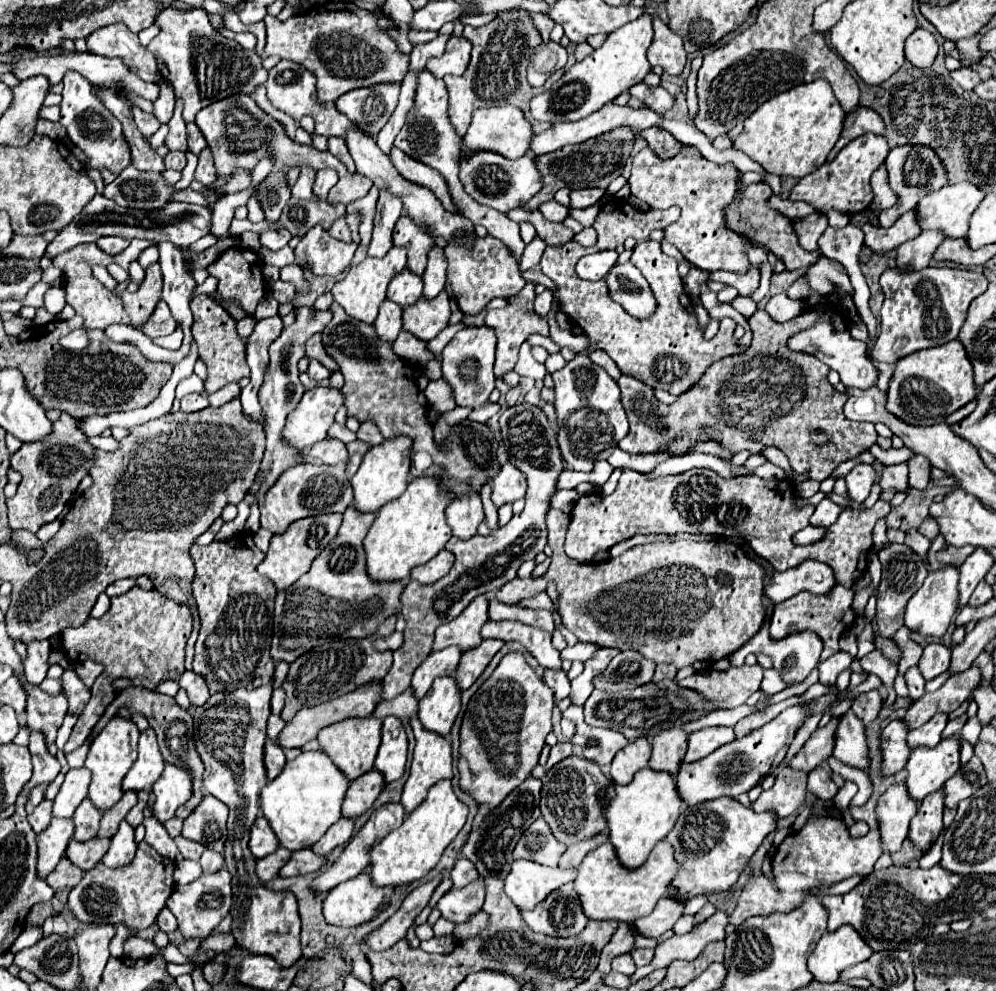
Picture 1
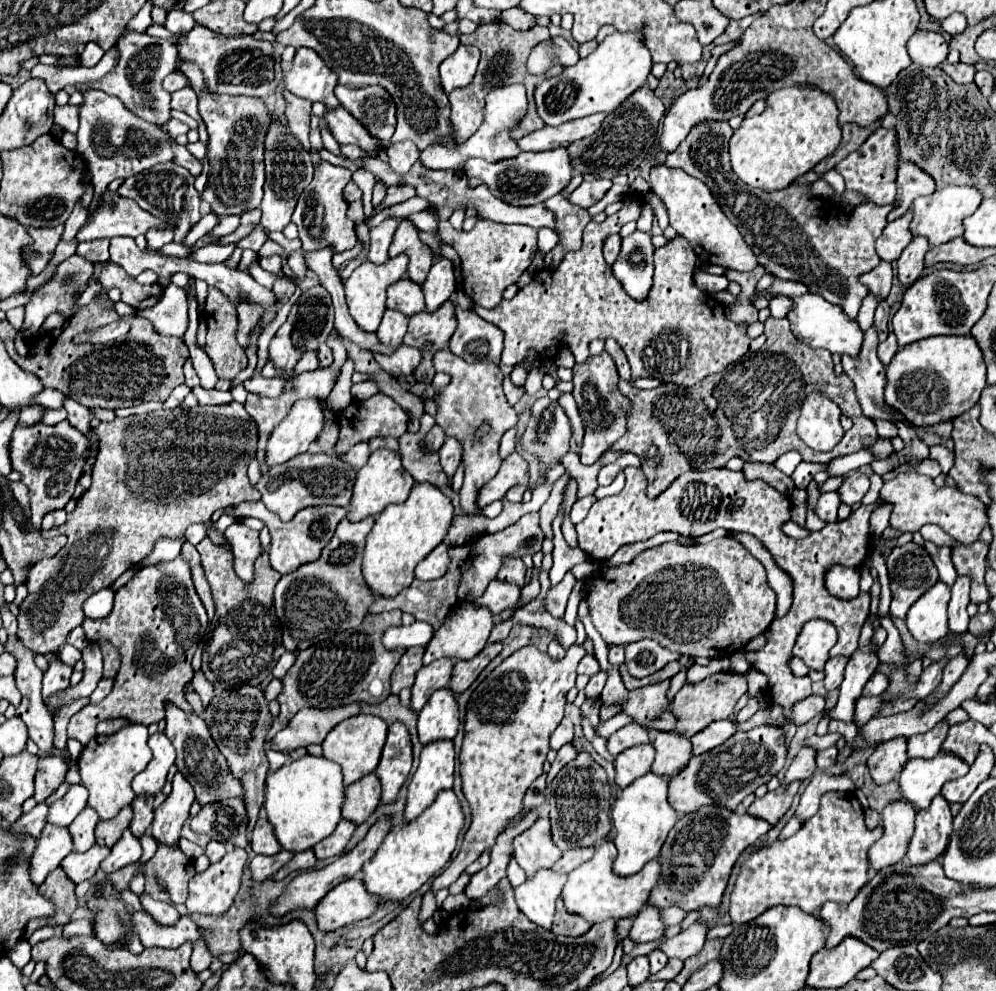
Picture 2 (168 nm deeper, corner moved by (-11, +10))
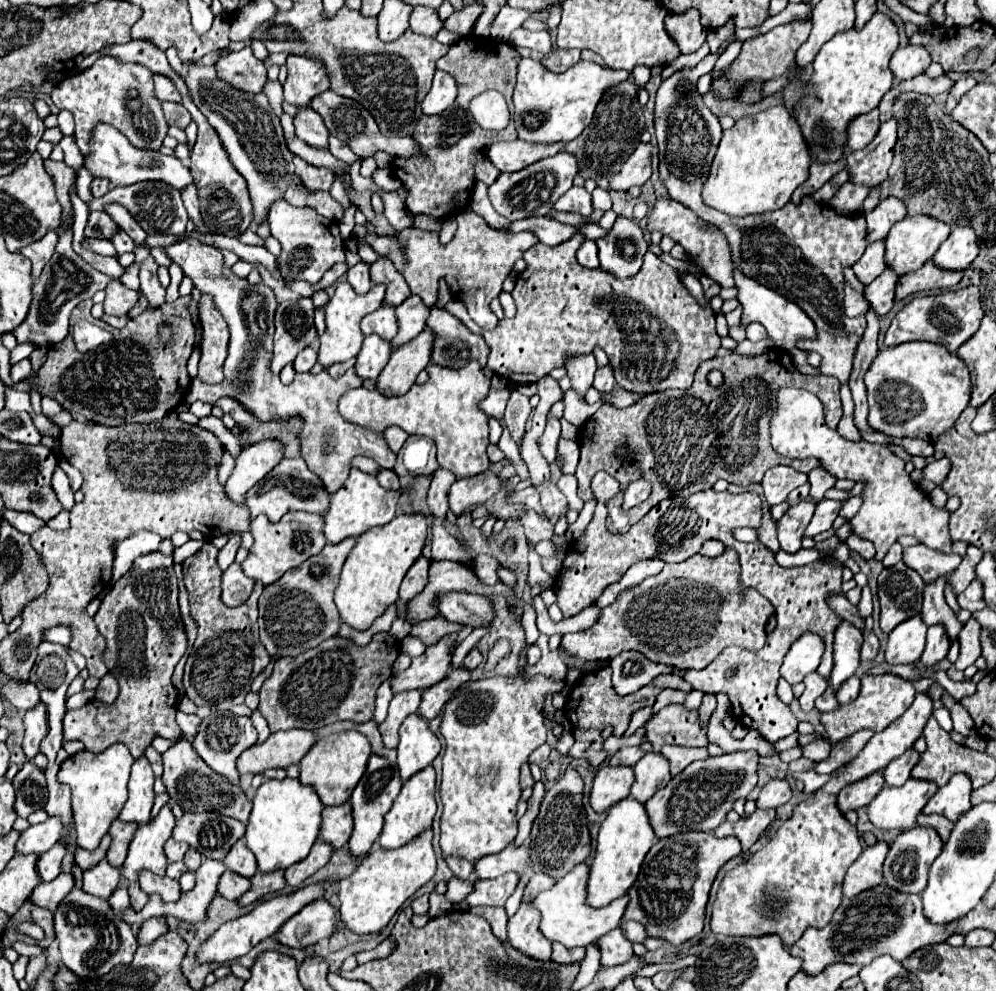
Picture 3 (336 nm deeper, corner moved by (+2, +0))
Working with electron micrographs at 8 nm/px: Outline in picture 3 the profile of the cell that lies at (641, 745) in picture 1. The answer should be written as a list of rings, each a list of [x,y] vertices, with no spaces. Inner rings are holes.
[[[601,766],[595,774],[589,802],[595,812],[605,812],[629,796],[635,772],[631,766]]]

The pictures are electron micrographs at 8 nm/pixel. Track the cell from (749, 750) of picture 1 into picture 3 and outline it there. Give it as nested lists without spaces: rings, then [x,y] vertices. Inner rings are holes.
[[[739,750],[731,754],[709,756],[707,760],[689,764],[685,772],[673,776],[673,780],[665,788],[655,792],[649,804],[645,804],[649,806],[647,814],[651,818],[655,834],[659,838],[665,838],[687,830],[715,830],[725,820],[735,800],[747,798],[749,792],[757,786],[757,766],[759,754],[755,750]]]

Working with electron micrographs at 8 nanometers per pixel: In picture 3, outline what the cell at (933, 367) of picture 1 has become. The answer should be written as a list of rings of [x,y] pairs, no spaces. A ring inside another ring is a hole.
[[[907,342],[897,348],[883,348],[865,374],[865,384],[869,398],[869,424],[877,432],[893,438],[921,438],[927,442],[935,442],[955,424],[959,414],[967,408],[971,396],[971,374],[967,364],[947,352],[947,348],[931,342]]]

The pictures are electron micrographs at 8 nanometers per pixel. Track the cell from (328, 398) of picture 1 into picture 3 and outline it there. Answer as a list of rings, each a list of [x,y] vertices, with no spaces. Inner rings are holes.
[[[275,438],[261,440],[253,446],[241,450],[241,454],[237,458],[237,466],[225,486],[227,496],[233,502],[243,504],[247,490],[253,484],[257,484],[263,476],[267,476],[267,472],[271,472],[275,468],[275,464],[279,464],[279,460],[283,460],[283,450],[285,450],[285,444]]]

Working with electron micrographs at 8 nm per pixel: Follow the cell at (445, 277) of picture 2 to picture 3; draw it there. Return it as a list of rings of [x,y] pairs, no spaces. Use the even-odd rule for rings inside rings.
[[[409,296],[403,304],[397,306],[397,318],[399,318],[399,332],[391,340],[393,348],[409,342],[415,338],[425,326],[427,326],[427,312],[431,312],[429,306],[423,304],[419,296]]]

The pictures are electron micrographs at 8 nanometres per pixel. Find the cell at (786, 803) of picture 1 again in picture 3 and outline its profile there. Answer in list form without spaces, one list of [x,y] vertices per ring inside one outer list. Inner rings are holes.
[[[757,808],[753,814],[739,818],[739,822],[729,822],[729,820],[721,822],[717,826],[717,830],[715,830],[715,836],[719,836],[719,838],[721,836],[737,836],[741,840],[743,852],[745,852],[757,842],[757,838],[761,836],[761,832],[769,826],[769,822],[773,818],[775,818],[775,810],[773,808],[771,810]]]

